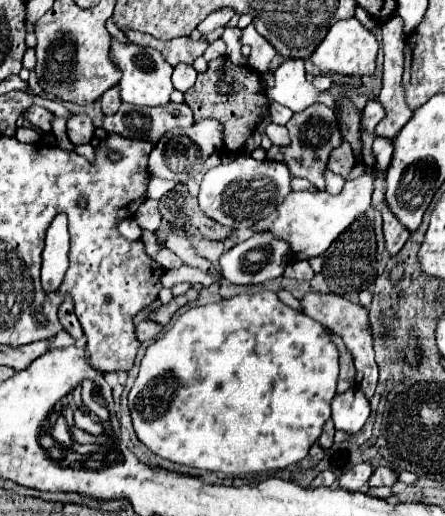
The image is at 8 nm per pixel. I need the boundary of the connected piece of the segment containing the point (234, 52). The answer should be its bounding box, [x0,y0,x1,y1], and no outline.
[222,27,246,65]

